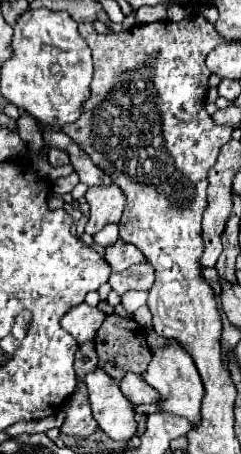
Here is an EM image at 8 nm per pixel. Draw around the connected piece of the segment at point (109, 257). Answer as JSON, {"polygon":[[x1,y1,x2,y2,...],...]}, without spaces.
{"polygon":[[121,239,115,245,105,249,105,261,109,263,111,271,125,271,131,265,147,263,145,255,141,255,141,251,137,247,133,247,131,243,125,243]]}

